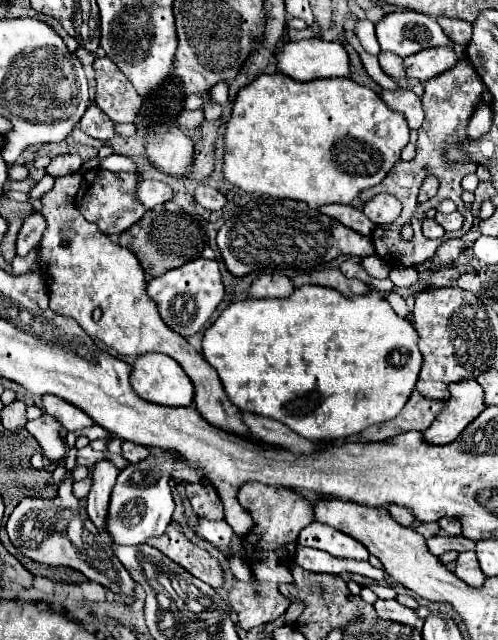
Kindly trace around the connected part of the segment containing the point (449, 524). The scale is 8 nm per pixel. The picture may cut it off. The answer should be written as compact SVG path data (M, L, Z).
M441 518L439 526L449 536L459 536L461 534L461 522L457 518Z

